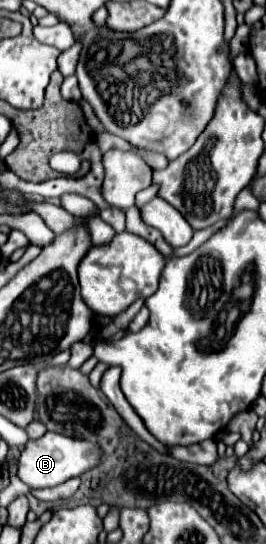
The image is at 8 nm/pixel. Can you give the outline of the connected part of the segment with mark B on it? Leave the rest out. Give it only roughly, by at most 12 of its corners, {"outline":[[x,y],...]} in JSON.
{"outline":[[48,431],[20,450],[18,478],[52,488],[102,462],[94,442]]}

